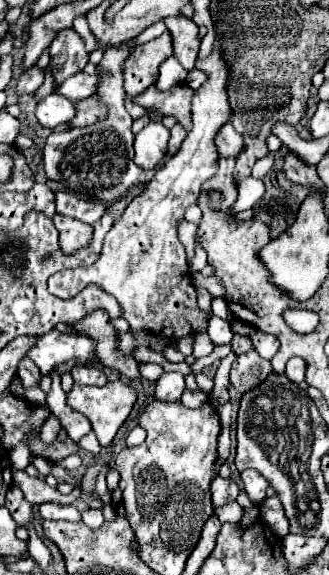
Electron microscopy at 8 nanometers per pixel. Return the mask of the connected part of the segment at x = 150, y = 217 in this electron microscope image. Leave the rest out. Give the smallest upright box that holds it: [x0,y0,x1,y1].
[49,40,231,338]

